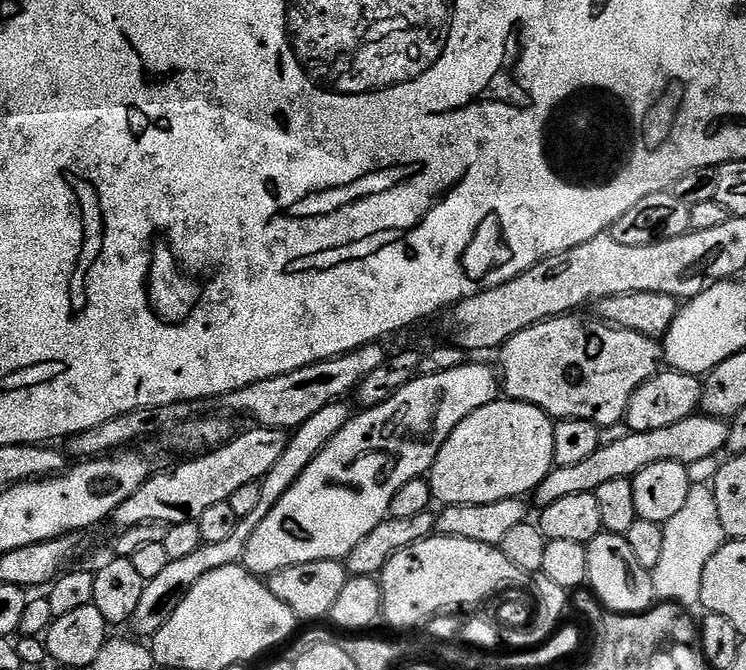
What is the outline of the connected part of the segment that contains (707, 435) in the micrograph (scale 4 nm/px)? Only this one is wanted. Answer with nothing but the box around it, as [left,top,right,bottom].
[534,414,728,510]

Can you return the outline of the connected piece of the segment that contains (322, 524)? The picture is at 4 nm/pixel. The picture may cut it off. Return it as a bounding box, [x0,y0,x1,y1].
[243,362,502,578]

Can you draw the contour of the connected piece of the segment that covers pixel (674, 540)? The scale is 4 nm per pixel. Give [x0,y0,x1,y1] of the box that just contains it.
[651,483,725,610]

